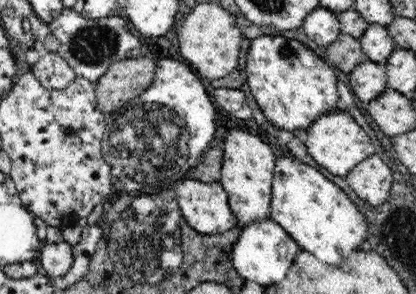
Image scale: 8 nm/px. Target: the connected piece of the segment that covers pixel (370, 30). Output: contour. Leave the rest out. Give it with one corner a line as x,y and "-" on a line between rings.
369,24
358,40
361,42
361,50
368,59
377,64
384,64
396,48
387,26
383,25

